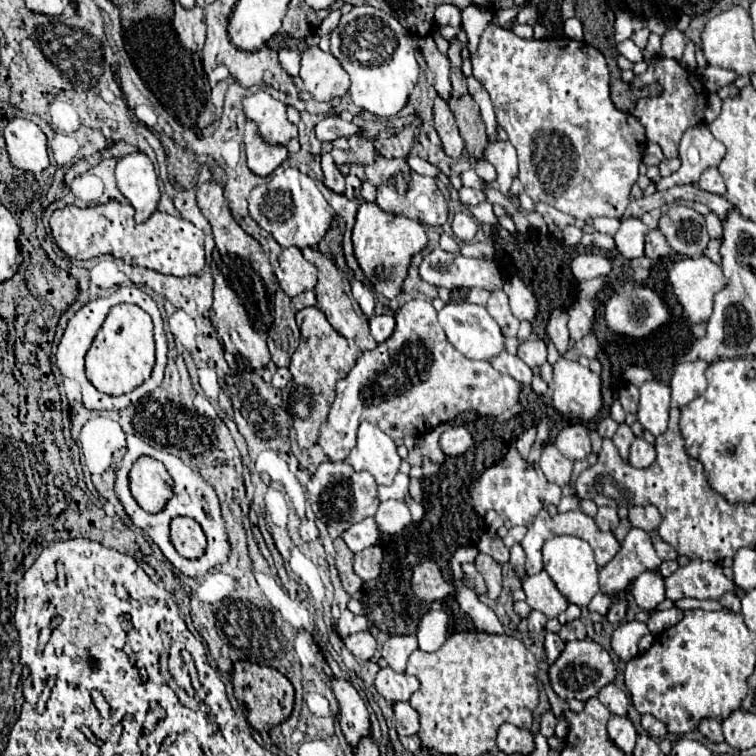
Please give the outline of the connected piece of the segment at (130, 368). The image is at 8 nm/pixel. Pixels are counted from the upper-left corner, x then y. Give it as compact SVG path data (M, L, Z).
M119 303L111 307L103 327L93 339L85 355L87 379L107 395L123 395L133 391L145 379L155 363L155 343L153 343L153 323L151 317L131 303Z

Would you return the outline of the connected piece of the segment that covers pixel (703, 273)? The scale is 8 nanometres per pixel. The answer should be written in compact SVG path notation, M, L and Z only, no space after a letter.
M705 255L677 261L669 269L669 281L691 323L709 319L713 311L713 295L725 287L725 275L721 267Z

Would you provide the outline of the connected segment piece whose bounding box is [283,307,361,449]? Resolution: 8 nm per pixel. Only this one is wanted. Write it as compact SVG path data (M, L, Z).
M317 307L301 309L297 313L297 327L301 331L301 341L291 357L289 369L293 373L293 381L283 389L283 401L287 413L293 417L299 447L309 449L317 443L319 427L327 419L329 407L335 399L335 383L351 371L361 349L355 345L355 341L339 335Z

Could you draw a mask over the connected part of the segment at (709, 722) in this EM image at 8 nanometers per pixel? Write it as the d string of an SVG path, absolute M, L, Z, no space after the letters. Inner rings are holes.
M705 719L699 723L699 731L703 737L707 737L713 743L723 743L723 731L721 731L721 723L717 719Z

